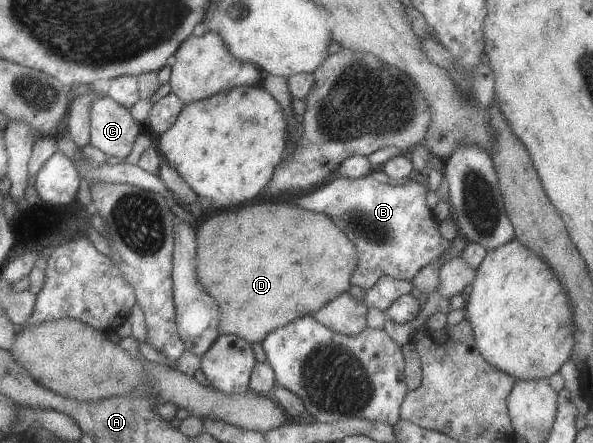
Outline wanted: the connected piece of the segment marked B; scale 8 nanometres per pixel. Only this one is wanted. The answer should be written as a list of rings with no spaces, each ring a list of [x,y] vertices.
[[[368,173],[366,176],[355,179],[334,178],[313,192],[310,190],[310,192],[297,198],[294,196],[289,202],[299,209],[304,208],[324,214],[324,216],[331,218],[333,223],[343,232],[343,235],[355,248],[355,267],[349,278],[350,284],[351,286],[359,286],[365,291],[372,287],[383,274],[396,280],[411,281],[422,266],[438,260],[450,248],[451,241],[442,238],[438,231],[439,222],[434,218],[432,210],[428,209],[426,205],[424,197],[427,191],[428,188],[422,184],[410,180],[404,180],[395,186],[379,183],[374,180],[371,173]]]

